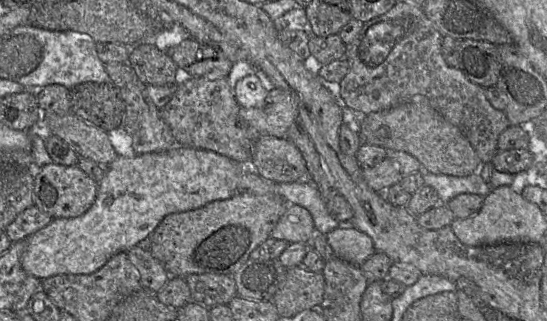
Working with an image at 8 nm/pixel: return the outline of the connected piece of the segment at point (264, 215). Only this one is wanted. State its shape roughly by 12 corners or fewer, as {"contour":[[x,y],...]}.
{"contour":[[235,193],[136,246],[170,276],[233,275],[288,205]]}

